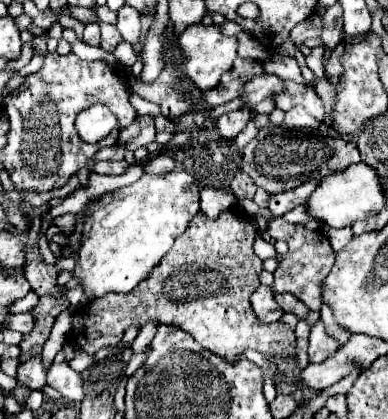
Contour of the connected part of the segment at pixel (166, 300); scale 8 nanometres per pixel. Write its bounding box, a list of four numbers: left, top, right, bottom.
[73,207,295,363]

